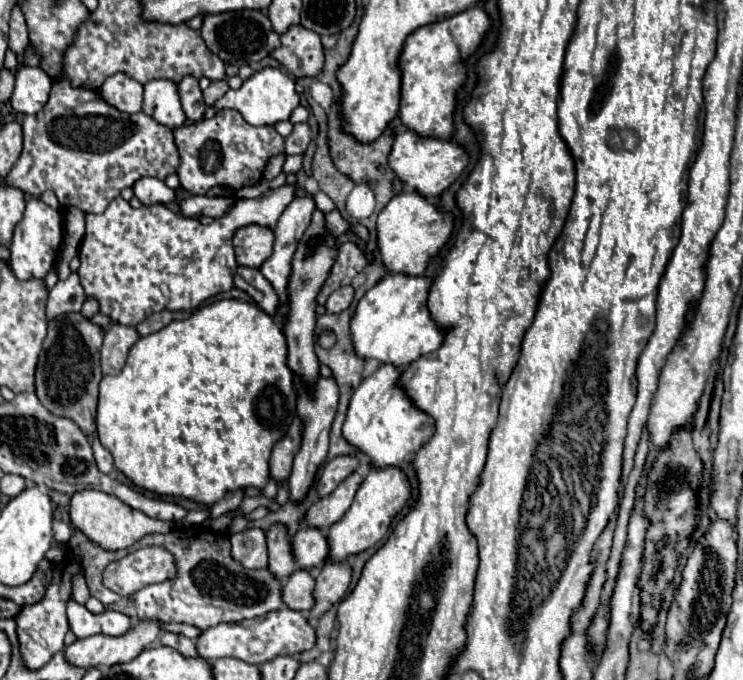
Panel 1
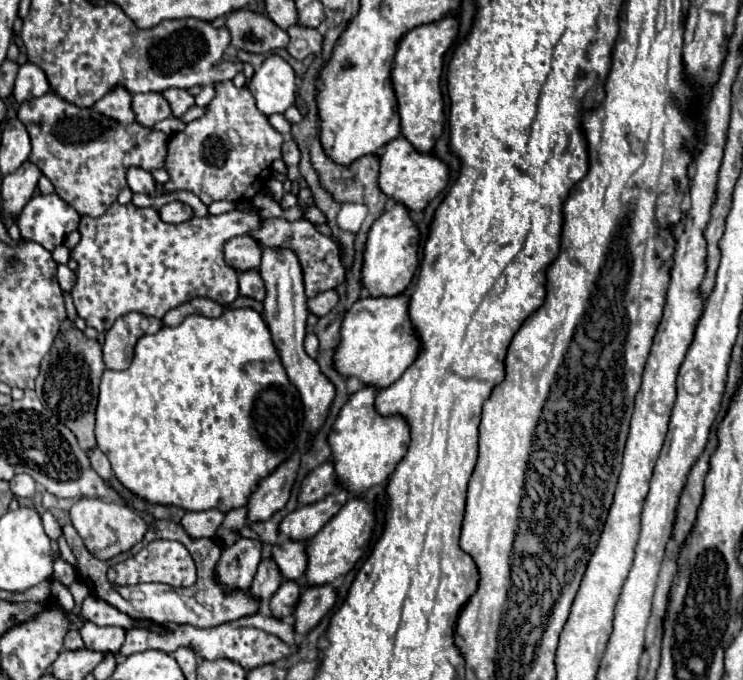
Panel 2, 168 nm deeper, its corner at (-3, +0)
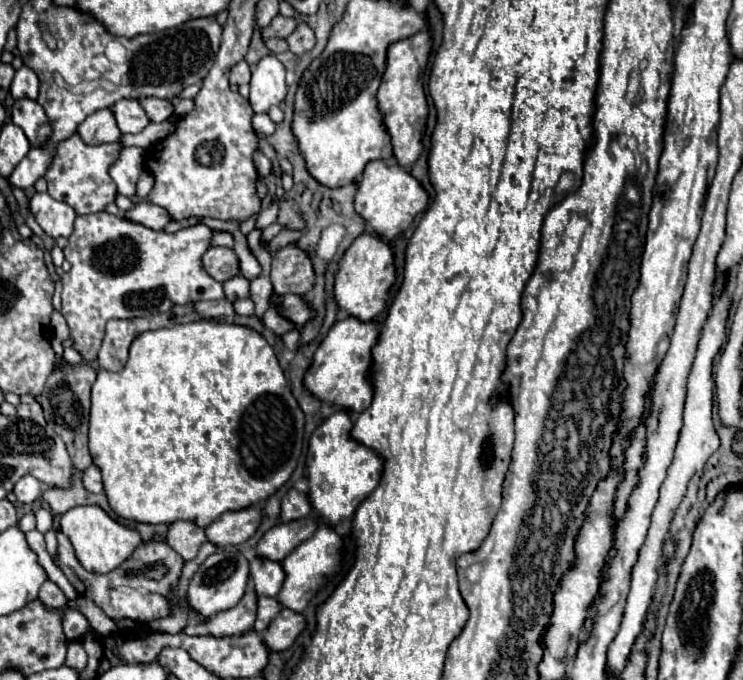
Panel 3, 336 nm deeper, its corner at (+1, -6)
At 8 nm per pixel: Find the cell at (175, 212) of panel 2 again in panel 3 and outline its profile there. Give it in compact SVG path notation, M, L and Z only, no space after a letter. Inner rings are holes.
M145 200L137 202L131 210L123 212L123 218L143 224L151 230L163 230L165 224L171 220L169 214L165 214L165 210L161 210L161 206L153 206L151 202L145 202Z

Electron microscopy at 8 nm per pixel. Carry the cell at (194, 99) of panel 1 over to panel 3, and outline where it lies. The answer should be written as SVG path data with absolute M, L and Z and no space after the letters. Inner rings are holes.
M141 98L139 100L141 108L145 110L147 118L151 122L163 122L167 118L173 116L173 106L169 100L161 100L161 98Z

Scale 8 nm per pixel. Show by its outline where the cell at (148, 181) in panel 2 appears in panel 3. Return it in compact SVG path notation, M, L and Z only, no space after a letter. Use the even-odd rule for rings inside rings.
M123 148L119 158L111 164L109 174L113 182L117 184L117 192L123 196L135 196L135 184L141 172L145 170L143 166L143 150L141 148Z

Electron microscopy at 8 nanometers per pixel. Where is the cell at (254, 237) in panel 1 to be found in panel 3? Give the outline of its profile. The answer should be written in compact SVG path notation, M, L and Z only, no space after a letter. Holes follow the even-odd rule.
M209 248L201 256L201 264L209 276L217 282L225 282L239 274L239 262L231 248Z

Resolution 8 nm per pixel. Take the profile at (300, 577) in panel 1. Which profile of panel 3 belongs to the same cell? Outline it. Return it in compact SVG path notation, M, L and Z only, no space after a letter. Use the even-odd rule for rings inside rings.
M257 596L257 620L255 620L255 632L263 634L265 626L269 626L269 622L279 614L281 604L275 598L261 598Z

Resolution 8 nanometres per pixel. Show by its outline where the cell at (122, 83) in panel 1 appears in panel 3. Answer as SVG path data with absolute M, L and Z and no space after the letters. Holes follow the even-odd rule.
M109 108L97 110L91 116L87 116L79 126L77 134L85 144L105 144L105 142L117 142L121 132L117 130L117 122L113 118L113 112Z

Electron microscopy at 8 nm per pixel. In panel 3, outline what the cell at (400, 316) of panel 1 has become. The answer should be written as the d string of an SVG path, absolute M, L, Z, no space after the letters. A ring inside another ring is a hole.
M345 318L341 322L335 322L313 354L313 362L303 376L305 388L317 400L341 406L353 416L369 408L373 400L373 388L367 380L367 370L371 362L369 350L375 346L377 338L379 326L375 322L357 322L357 318Z

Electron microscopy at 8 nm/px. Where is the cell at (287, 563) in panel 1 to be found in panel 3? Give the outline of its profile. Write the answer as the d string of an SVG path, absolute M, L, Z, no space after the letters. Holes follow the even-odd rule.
M247 592L241 602L227 612L221 612L207 622L197 622L187 626L183 632L193 634L193 636L215 636L215 638L225 638L225 636L241 636L253 626L253 610L255 608L255 594Z

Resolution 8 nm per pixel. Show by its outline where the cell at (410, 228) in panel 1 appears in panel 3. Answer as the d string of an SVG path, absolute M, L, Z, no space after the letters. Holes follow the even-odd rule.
M361 234L339 260L339 270L335 274L335 304L339 310L345 310L349 316L371 322L387 304L389 288L395 282L393 250L389 244L381 242L375 234Z

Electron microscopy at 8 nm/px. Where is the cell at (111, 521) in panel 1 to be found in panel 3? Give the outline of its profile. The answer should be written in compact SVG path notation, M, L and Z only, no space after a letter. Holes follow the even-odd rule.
M75 506L75 508L71 508L69 512L65 512L61 516L59 530L71 540L75 556L81 562L81 566L85 570L97 572L97 574L107 574L113 568L117 568L141 544L141 536L137 530L121 526L99 506Z

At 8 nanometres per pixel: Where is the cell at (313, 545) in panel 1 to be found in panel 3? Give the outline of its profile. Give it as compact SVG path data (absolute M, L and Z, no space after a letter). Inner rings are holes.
M253 558L251 560L251 578L253 578L257 594L275 598L277 590L281 590L285 572L281 570L279 562L265 562L263 558Z

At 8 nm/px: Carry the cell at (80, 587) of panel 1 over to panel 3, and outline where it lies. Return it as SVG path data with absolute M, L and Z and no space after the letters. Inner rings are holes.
M37 508L33 514L35 514L37 530L45 534L45 532L51 528L51 524L53 524L53 516L51 516L51 512L49 512L49 510L45 510L45 508Z

